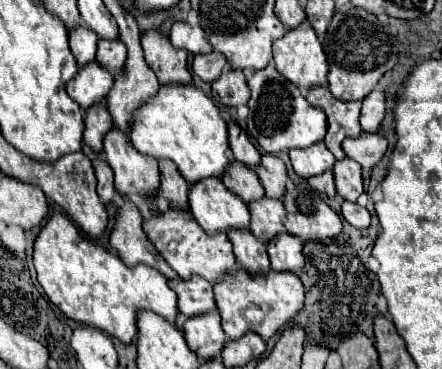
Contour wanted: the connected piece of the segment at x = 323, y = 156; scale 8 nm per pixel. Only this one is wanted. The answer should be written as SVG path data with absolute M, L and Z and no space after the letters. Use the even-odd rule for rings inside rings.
M318 142L318 144L310 146L310 148L290 152L290 162L294 166L294 172L300 178L308 180L308 178L318 176L318 174L322 174L326 170L332 170L334 156L322 142Z

